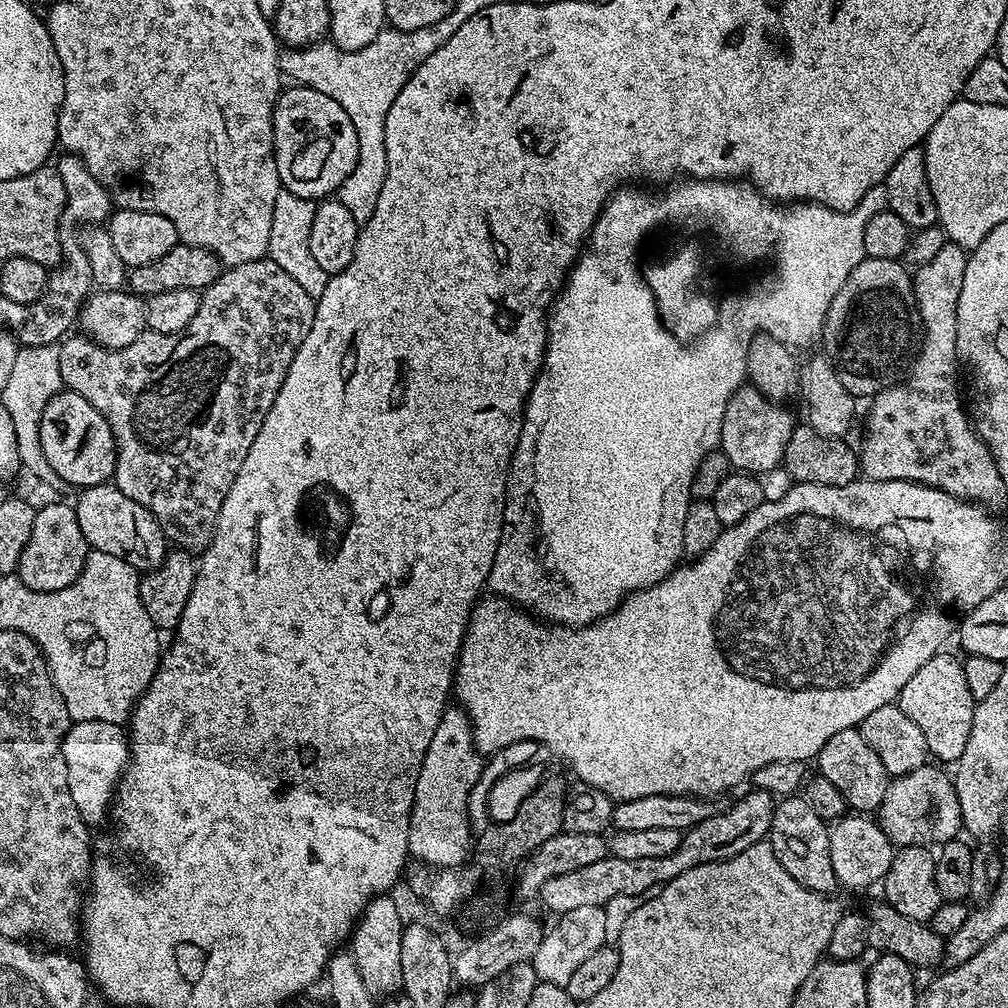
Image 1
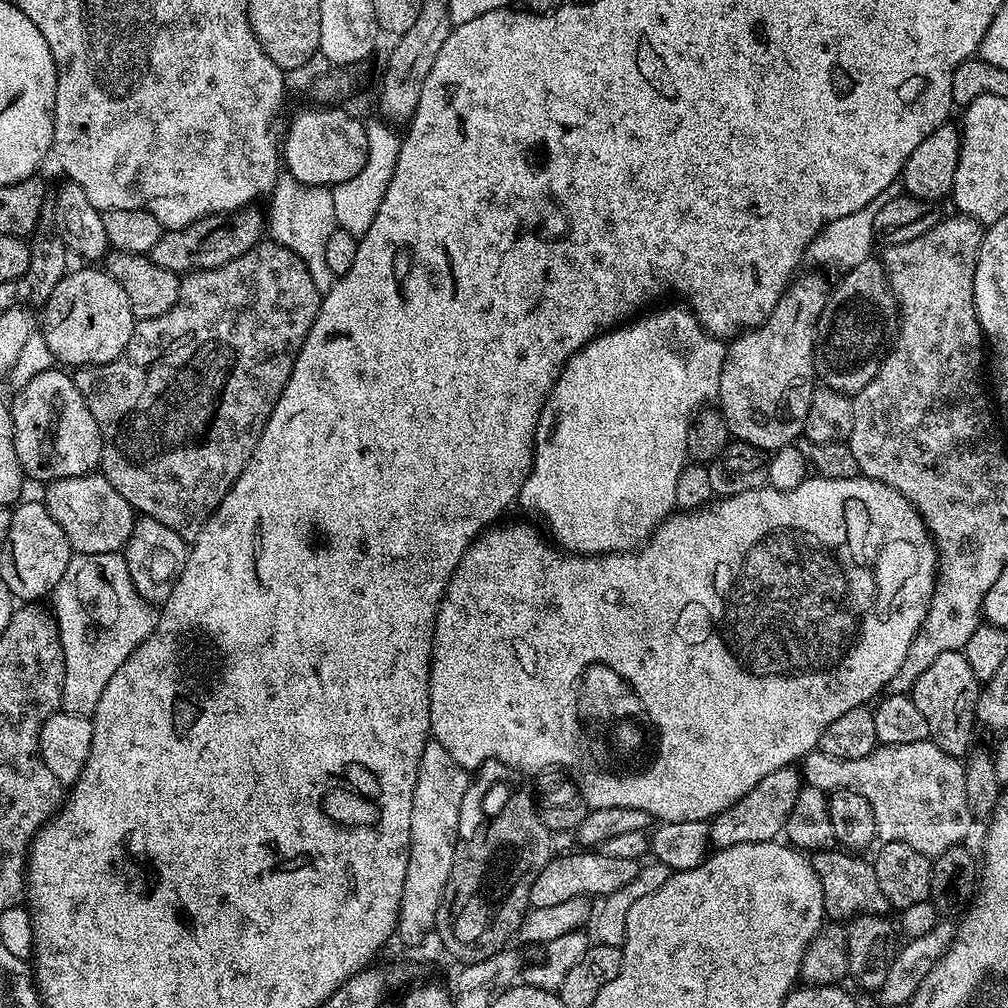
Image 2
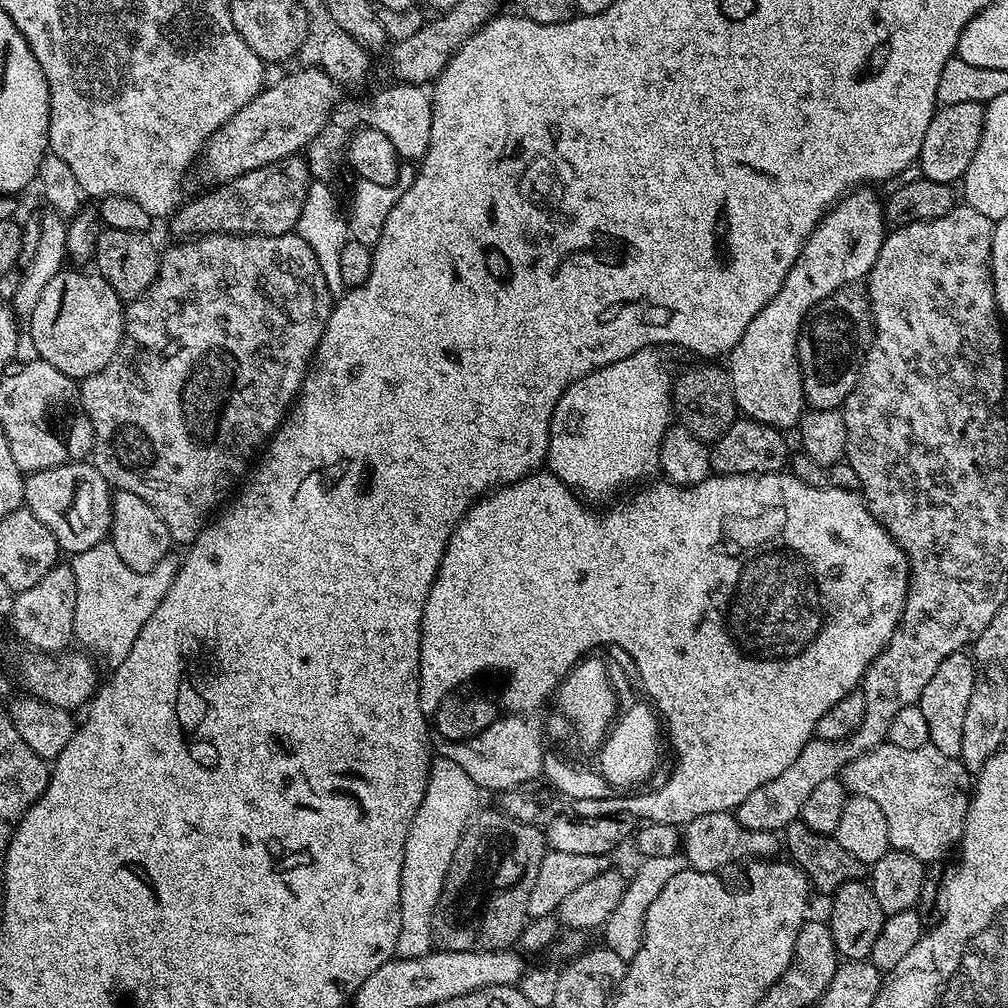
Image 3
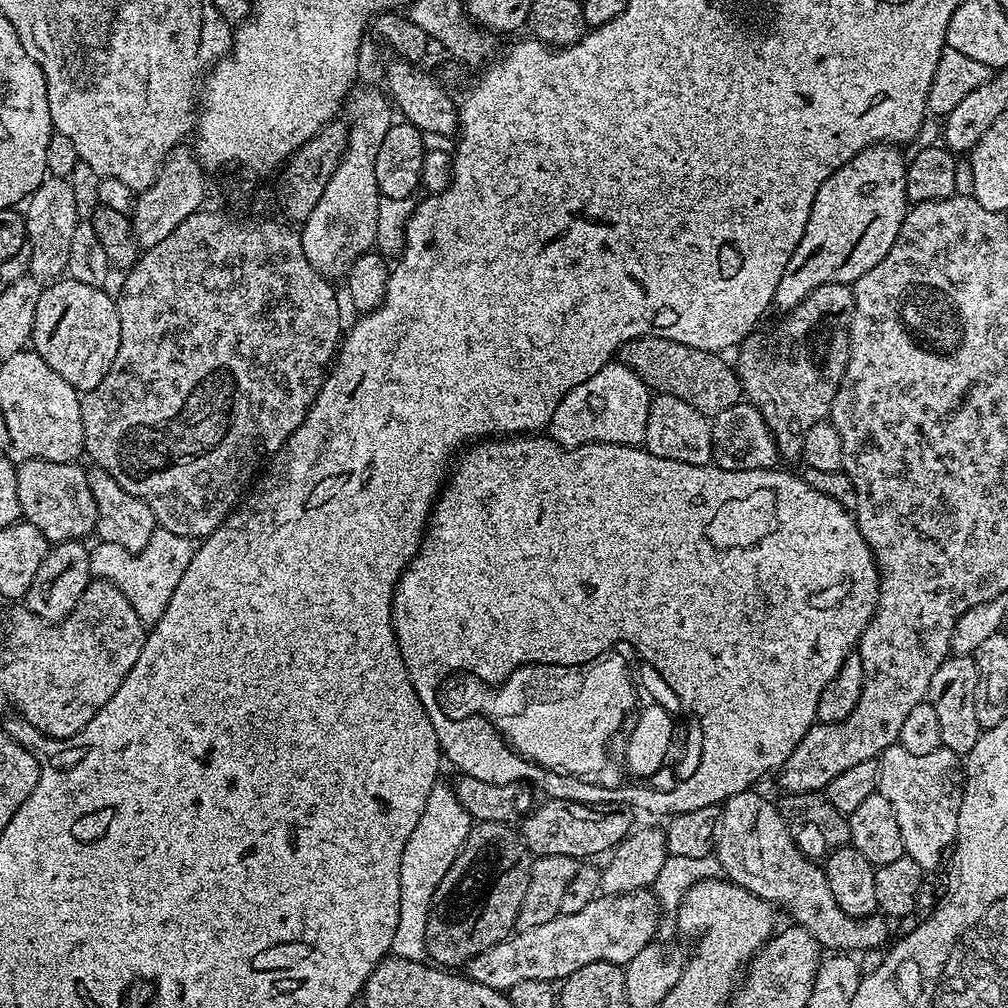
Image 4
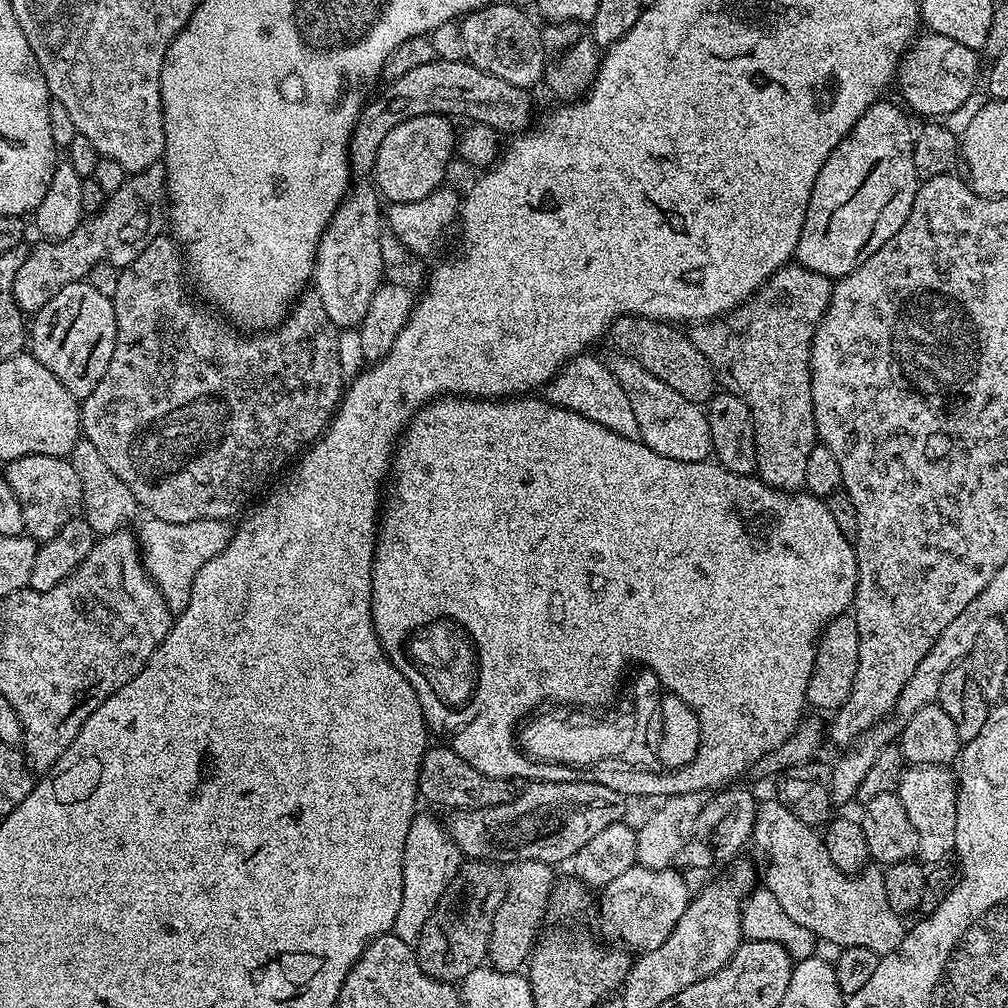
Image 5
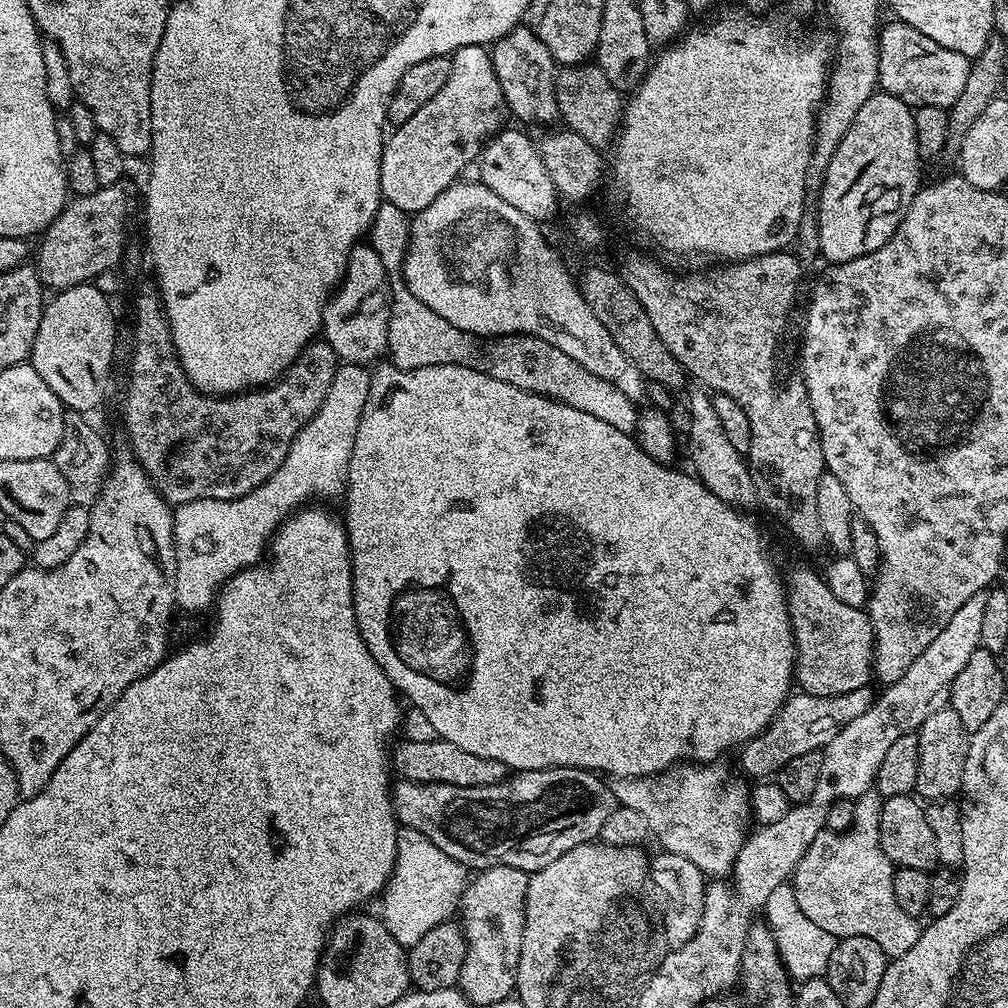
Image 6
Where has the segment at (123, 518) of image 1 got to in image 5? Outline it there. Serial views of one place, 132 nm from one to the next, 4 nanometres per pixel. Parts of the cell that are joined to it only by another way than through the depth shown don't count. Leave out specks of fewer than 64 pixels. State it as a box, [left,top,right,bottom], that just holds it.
[2,456,82,542]

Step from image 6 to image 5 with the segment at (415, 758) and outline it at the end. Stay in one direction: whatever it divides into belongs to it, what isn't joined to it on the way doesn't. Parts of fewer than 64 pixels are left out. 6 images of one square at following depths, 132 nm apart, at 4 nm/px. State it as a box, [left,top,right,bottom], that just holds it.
[418,746,518,810]

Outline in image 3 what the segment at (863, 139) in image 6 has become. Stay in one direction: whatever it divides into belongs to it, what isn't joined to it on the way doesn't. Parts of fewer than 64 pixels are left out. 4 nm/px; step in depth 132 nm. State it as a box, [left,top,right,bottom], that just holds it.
[726,186,886,430]

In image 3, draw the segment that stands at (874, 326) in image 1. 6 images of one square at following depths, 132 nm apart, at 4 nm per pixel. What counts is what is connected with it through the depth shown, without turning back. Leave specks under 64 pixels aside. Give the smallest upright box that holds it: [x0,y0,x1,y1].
[798,283,873,410]

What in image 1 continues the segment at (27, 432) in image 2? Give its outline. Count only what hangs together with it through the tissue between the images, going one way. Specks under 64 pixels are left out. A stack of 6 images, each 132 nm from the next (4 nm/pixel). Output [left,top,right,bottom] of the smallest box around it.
[41,390,116,490]

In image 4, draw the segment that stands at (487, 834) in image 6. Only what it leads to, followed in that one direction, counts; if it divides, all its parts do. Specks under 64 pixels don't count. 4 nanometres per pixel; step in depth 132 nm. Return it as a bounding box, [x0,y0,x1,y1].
[519,799,633,858]

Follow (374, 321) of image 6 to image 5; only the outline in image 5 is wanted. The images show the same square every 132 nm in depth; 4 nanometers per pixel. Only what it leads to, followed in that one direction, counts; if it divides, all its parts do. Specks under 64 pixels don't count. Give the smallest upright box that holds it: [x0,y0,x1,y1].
[314,187,385,330]

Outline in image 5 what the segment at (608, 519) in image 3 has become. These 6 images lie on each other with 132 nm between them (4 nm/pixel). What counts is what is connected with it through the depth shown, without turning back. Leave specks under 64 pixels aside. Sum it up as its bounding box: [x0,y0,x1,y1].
[372,394,856,798]

